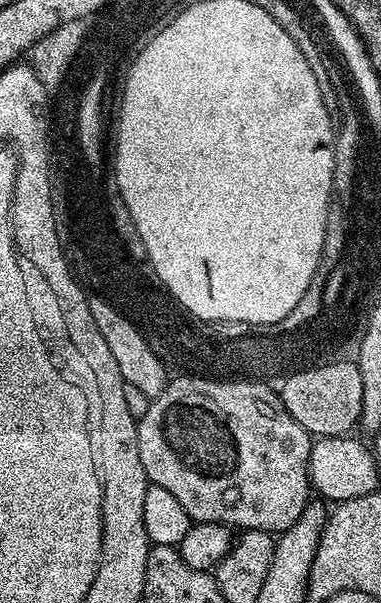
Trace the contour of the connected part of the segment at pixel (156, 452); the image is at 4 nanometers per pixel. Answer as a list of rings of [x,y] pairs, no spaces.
[[[171,379],[166,382],[165,392],[152,400],[147,413],[139,420],[137,425],[137,444],[139,445],[139,461],[143,461],[145,476],[155,487],[167,489],[187,509],[190,520],[199,523],[224,523],[233,529],[248,529],[251,531],[267,531],[280,533],[286,531],[295,521],[299,521],[299,513],[311,501],[311,488],[309,486],[309,454],[314,445],[308,431],[287,413],[280,394],[273,391],[270,384],[265,381],[256,381],[252,386],[222,386],[221,384],[198,383],[192,380],[187,383],[175,383]]]

